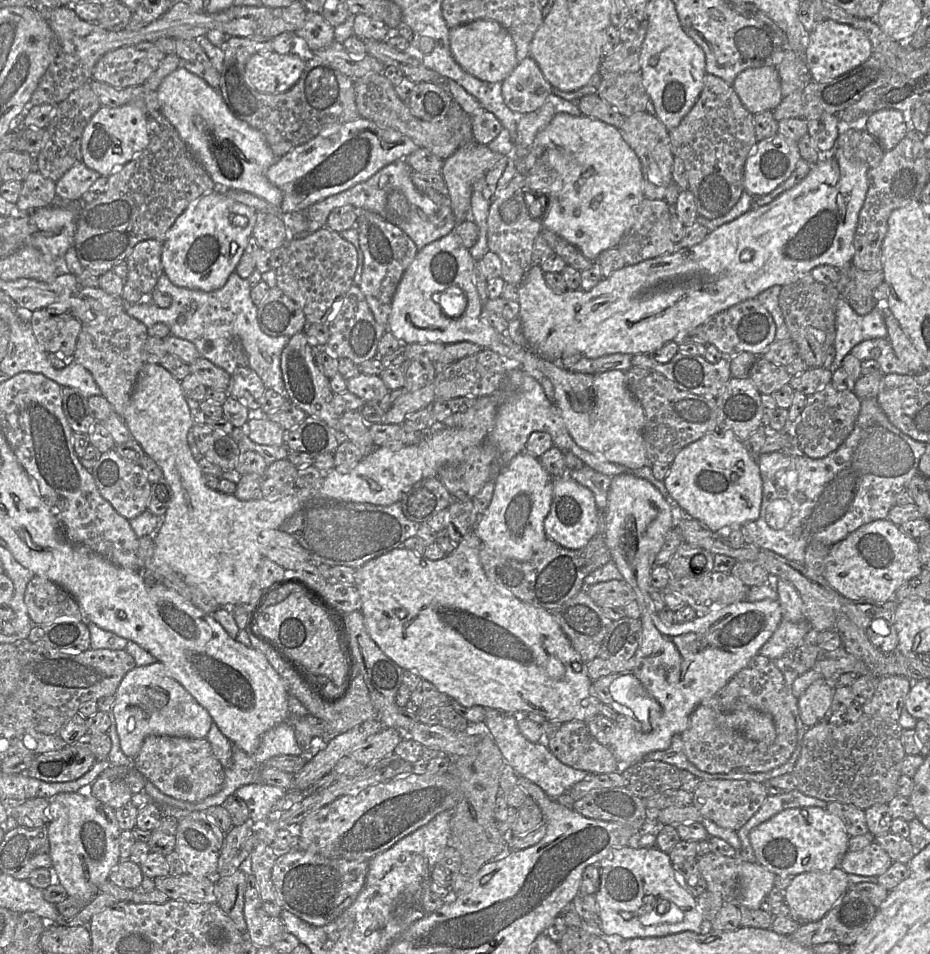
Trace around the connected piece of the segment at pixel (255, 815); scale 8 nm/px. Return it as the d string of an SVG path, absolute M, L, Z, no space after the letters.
M247 784L235 791L249 810L249 819L255 826L265 823L272 812L273 806L284 797L285 790L267 784Z

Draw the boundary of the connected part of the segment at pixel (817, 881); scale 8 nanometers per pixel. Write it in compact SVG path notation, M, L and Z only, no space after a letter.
M836 867L830 872L805 872L792 877L790 885L784 891L784 902L800 921L815 922L833 908L849 886L848 874L841 867Z

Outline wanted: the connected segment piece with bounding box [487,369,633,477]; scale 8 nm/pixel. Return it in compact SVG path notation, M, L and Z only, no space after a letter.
M521 369L510 370L507 373L505 387L502 390L502 403L498 408L494 426L487 438L499 451L502 469L516 455L526 452L527 440L535 431L549 433L555 447L563 453L572 453L597 472L610 477L620 475L618 473L633 472L631 468L609 462L603 457L581 448L571 437L560 409L555 403L548 400L539 381Z

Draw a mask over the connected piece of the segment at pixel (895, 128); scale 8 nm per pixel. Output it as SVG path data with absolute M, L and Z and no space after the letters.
M882 109L869 114L866 131L874 136L885 151L893 149L907 134L902 111Z

